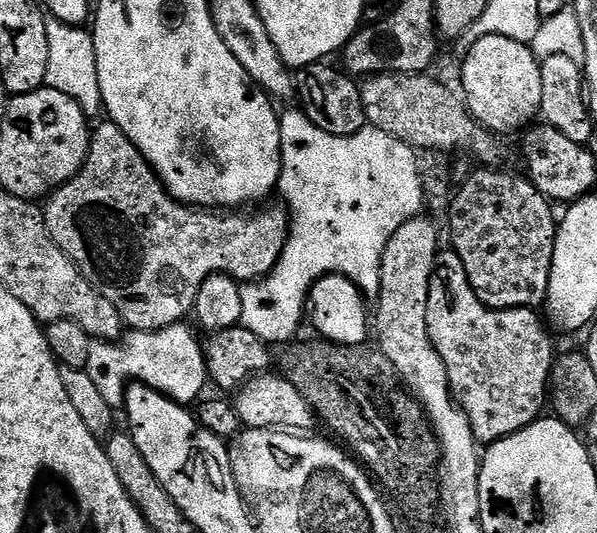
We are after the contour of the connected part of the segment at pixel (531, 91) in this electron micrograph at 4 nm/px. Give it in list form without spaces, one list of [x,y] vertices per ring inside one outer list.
[[[489,35],[472,42],[468,49],[461,69],[461,81],[471,116],[496,135],[519,133],[528,128],[542,112],[542,64],[530,46],[508,36]]]

